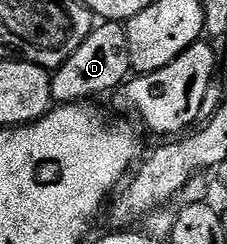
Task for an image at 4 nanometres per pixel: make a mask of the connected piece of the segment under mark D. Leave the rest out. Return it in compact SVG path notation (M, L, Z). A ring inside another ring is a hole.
M104 21L91 29L81 48L77 48L77 52L73 52L73 56L69 56L65 64L54 67L51 74L51 101L55 104L66 104L95 100L98 94L107 94L110 90L118 91L128 81L131 73L126 25Z

